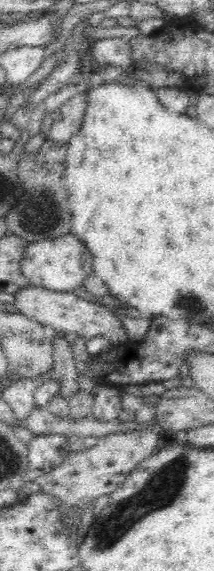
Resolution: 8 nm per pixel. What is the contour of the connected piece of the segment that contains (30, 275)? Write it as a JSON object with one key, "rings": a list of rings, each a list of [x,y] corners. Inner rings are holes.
{"rings":[[[67,234],[59,238],[44,239],[39,242],[31,242],[24,251],[20,268],[24,278],[33,285],[55,292],[75,292],[83,286],[85,280],[91,275],[92,255],[73,234]]]}

